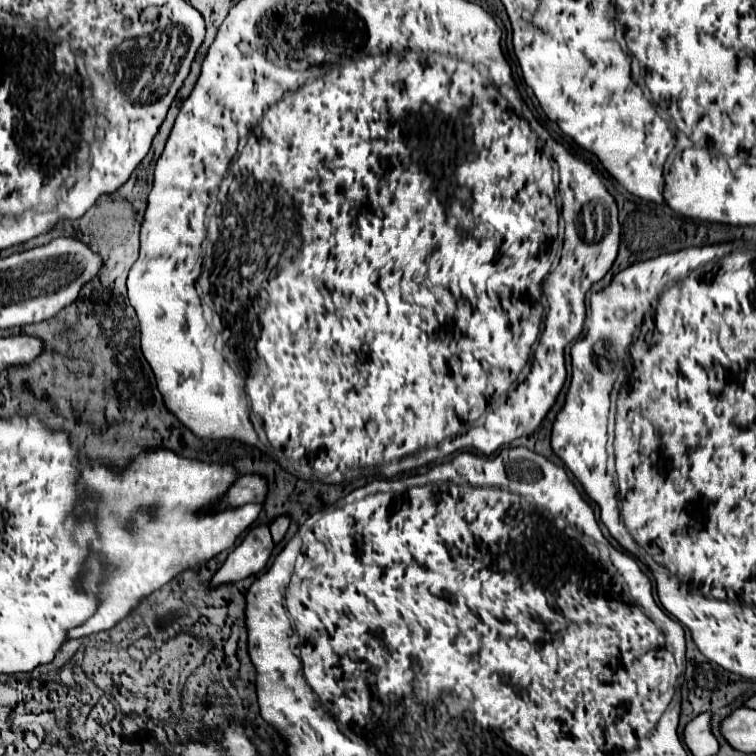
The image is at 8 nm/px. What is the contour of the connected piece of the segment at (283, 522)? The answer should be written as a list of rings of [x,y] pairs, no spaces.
[[[283,513],[281,517],[277,517],[277,519],[271,523],[269,529],[271,529],[271,535],[273,535],[273,541],[275,541],[275,543],[279,543],[279,541],[283,539],[289,523],[291,523],[291,517],[289,517],[287,513]]]

